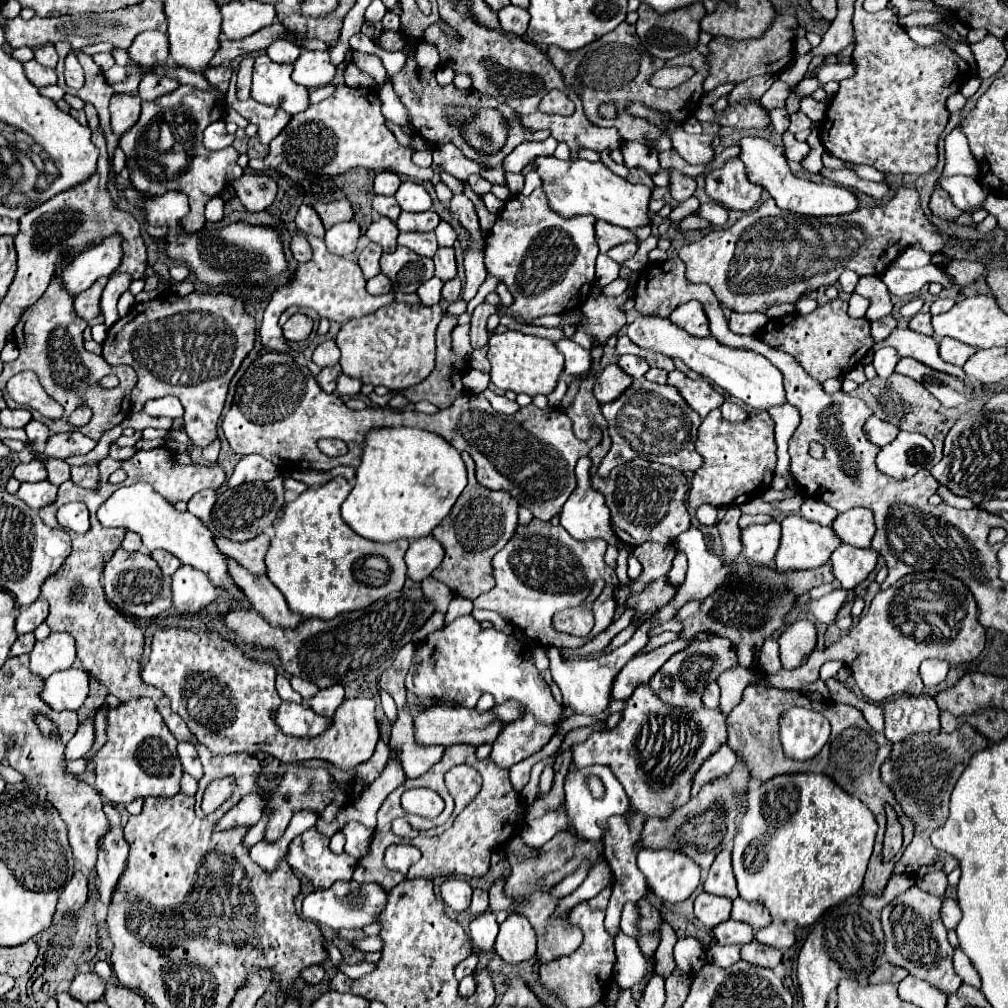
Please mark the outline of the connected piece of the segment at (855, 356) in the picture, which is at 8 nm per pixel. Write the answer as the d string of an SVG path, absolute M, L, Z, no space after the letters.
M831 300L823 306L817 306L811 314L787 314L779 320L769 320L757 334L761 342L767 346L773 346L777 350L783 350L791 354L805 372L825 382L827 378L841 378L847 370L861 364L869 348L873 346L871 334L869 334L869 320L867 318L849 318L847 314L847 302L843 300Z

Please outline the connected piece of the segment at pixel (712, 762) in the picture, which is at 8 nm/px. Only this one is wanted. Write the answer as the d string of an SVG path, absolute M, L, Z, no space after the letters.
M727 744L721 746L721 750L717 750L695 774L691 787L691 798L696 796L707 782L729 774L735 766L735 762L737 762L737 754Z

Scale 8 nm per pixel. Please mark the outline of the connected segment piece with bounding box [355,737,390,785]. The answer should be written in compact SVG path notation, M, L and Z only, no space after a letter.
M379 738L373 756L365 763L360 764L355 777L366 785L370 785L384 770L389 759L389 748Z

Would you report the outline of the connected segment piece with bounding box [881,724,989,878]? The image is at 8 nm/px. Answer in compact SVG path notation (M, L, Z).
M969 724L959 726L951 734L913 734L903 742L893 744L891 756L881 766L881 780L893 790L897 804L903 808L903 814L909 816L915 826L915 836L903 852L901 860L895 862L893 874L909 874L921 878L933 870L943 870L945 874L949 874L953 868L957 868L957 860L949 854L941 854L939 850L935 850L929 836L933 830L945 824L949 816L949 796L955 788L955 782L967 768L969 758L975 752L983 750L985 744L989 744L987 738Z

